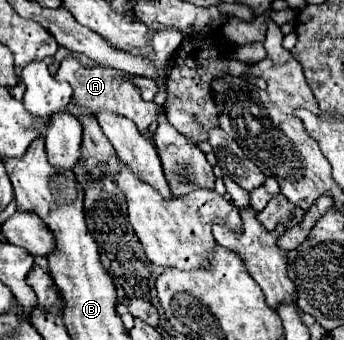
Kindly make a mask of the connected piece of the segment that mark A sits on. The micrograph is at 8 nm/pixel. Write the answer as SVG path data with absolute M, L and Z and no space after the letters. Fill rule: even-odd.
M69 54L61 62L55 78L69 82L71 88L73 88L75 102L81 104L81 106L85 106L89 112L95 114L97 108L105 108L109 112L117 112L121 116L127 116L127 118L131 118L137 124L137 128L141 128L141 134L145 134L145 130L149 128L149 124L159 118L161 106L155 104L155 102L145 102L141 98L141 90L133 84L133 76L125 74L123 70L107 68L107 66L97 64L97 62L95 62L95 66L83 66L81 60L77 58L77 54Z

